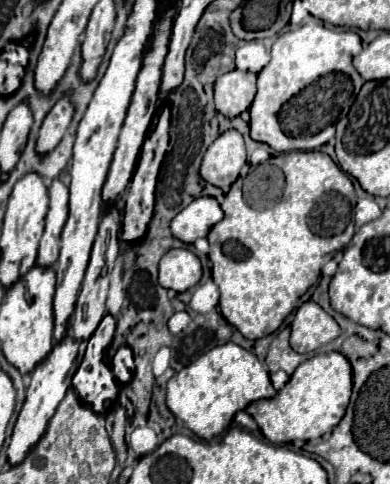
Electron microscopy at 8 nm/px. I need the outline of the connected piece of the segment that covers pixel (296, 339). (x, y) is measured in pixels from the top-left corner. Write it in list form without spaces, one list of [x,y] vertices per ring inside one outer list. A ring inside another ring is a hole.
[[[308,300],[296,310],[290,336],[290,346],[296,352],[300,354],[314,352],[322,344],[328,344],[338,336],[340,336],[340,326],[316,302]]]

